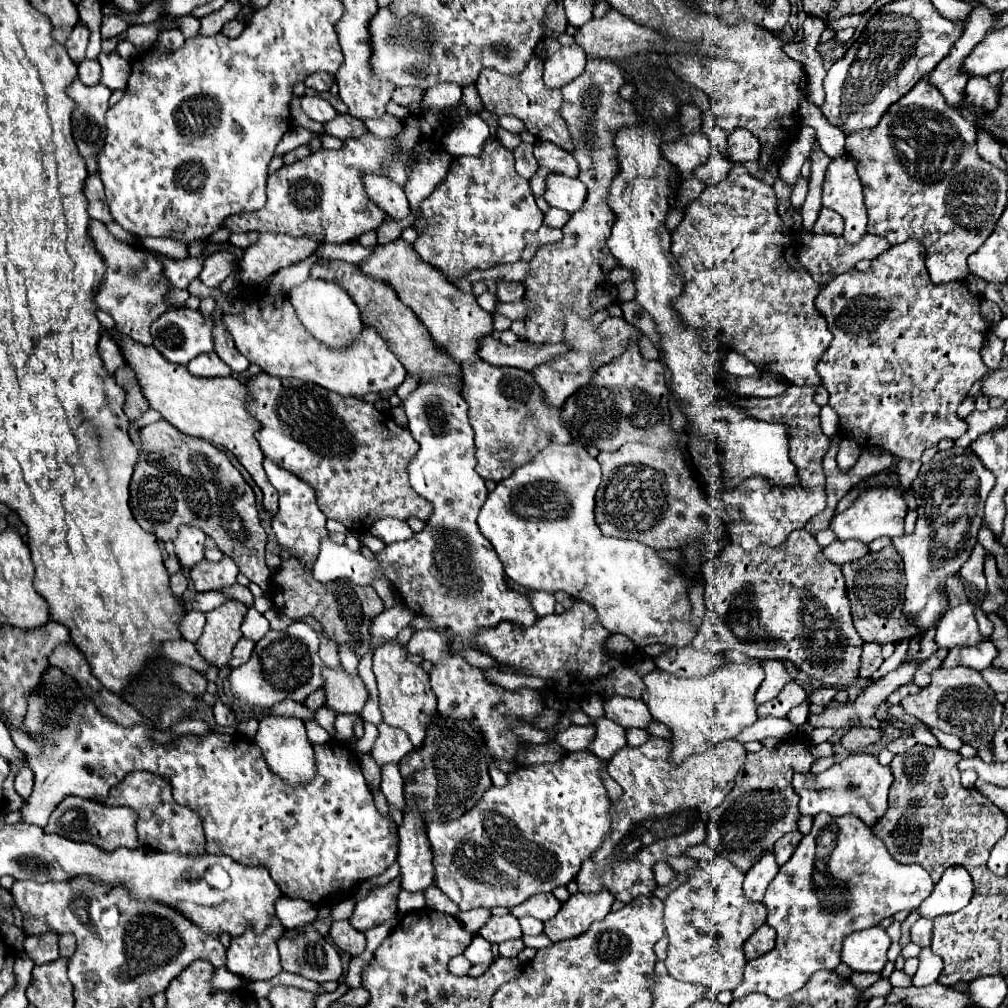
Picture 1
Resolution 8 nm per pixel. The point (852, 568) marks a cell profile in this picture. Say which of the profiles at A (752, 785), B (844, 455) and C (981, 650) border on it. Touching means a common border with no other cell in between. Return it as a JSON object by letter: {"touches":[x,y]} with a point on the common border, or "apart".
{"A":"apart","B":"apart","C":"apart"}

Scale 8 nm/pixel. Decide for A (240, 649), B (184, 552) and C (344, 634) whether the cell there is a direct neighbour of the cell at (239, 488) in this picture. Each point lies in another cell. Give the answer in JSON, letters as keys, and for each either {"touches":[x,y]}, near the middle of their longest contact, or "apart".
{"A":"apart","B":{"touches":[190,525]},"C":{"touches":[269,582]}}

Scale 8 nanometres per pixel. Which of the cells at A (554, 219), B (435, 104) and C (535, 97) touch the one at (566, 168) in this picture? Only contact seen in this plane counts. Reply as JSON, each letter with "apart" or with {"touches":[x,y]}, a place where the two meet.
{"A":"apart","B":"apart","C":{"touches":[554,144]}}

